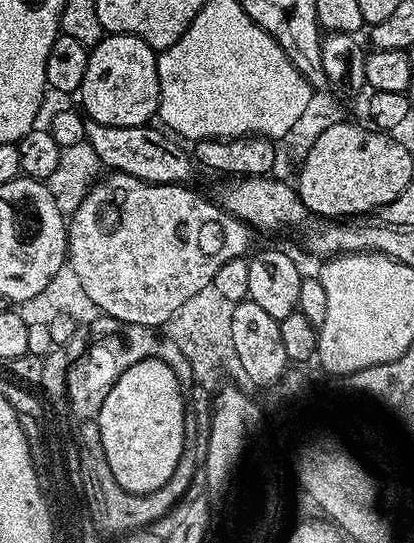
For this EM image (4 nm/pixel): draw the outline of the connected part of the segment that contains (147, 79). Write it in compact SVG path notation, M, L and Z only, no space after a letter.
M110 33L89 49L87 71L79 90L80 108L88 120L111 127L139 127L157 117L159 71L157 53L130 33Z

